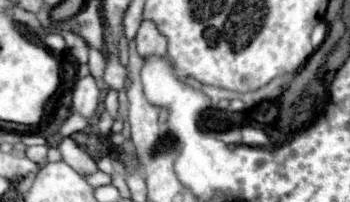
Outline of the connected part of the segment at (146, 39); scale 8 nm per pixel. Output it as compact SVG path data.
M142 21L138 35L136 35L136 49L140 53L140 57L150 57L152 53L160 53L166 55L166 37L158 31L158 27L154 25L154 21Z

